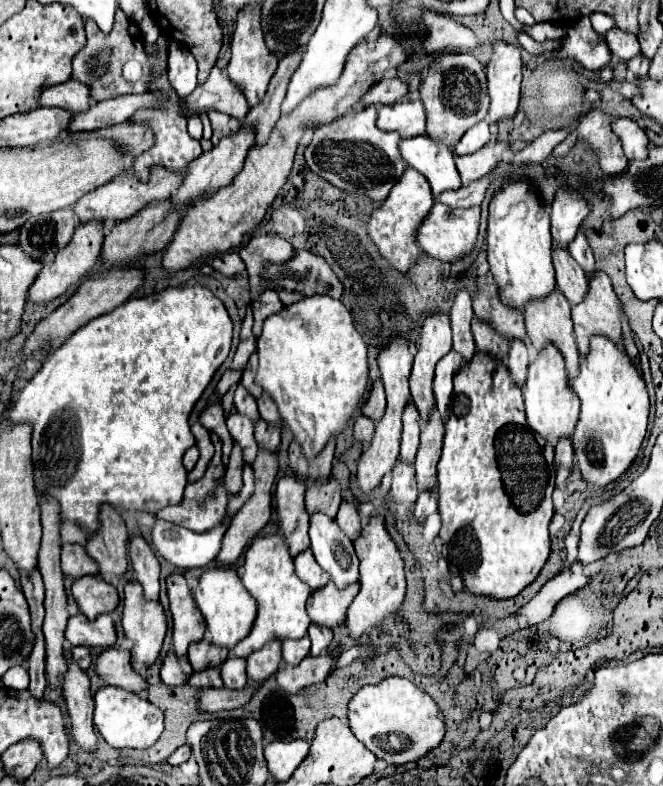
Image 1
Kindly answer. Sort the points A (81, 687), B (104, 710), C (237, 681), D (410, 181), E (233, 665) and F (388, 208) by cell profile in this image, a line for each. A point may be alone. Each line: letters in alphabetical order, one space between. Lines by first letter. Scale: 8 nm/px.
A
B
C E
D F

